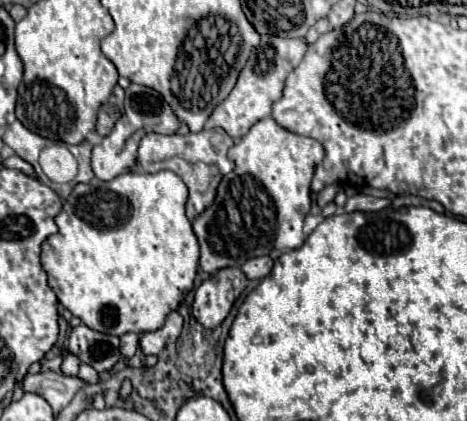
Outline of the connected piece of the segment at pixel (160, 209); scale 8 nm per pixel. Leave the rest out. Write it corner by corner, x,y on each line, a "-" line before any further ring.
171,170
155,174
127,172
109,182
93,180
75,186
65,200
61,214
55,218
59,232
43,242
41,262
49,276
49,286
59,302
81,318
89,328
121,336
125,332
153,332
165,322
171,310
177,310
181,298
193,288
199,264
199,244
185,216
187,186

